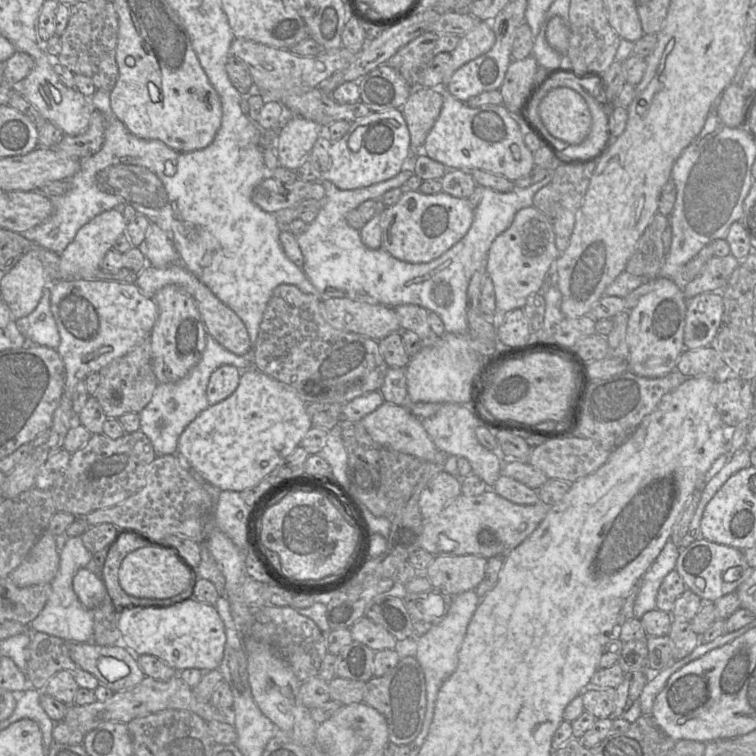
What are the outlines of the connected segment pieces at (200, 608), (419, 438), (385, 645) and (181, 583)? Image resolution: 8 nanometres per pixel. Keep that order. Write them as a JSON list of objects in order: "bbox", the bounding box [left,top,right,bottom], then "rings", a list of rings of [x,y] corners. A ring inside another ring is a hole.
[{"bbox":[118,599,226,672],"rings":[[[196,599],[170,607],[134,606],[118,614],[122,644],[136,656],[147,654],[160,659],[176,672],[199,669],[203,672],[219,668],[224,655],[226,633],[215,605]]]},{"bbox":[361,401,438,461],"rings":[[[384,401],[376,410],[361,419],[371,438],[387,449],[409,454],[426,461],[434,461],[438,448],[423,427],[422,420],[404,405]]]},{"bbox":[350,617,397,651],"rings":[[[366,617],[357,620],[350,628],[355,642],[361,642],[373,651],[394,649],[397,639],[383,626],[374,623]]]},{"bbox":[118,545,189,599],"rings":[[[147,545],[129,553],[123,559],[118,577],[122,589],[137,598],[170,599],[187,590],[189,584],[187,569],[172,553]]]}]

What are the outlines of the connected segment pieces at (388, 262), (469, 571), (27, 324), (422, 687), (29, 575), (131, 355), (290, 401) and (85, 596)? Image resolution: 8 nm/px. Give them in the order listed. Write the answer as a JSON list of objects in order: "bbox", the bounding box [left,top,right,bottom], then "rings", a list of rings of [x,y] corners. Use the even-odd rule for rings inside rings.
[{"bbox":[296,151,553,334],"rings":[[[409,151],[409,160],[395,177],[377,184],[353,190],[341,190],[330,180],[322,177],[321,183],[325,189],[326,203],[319,210],[318,215],[307,229],[296,236],[296,241],[304,257],[302,270],[324,298],[349,298],[354,301],[371,304],[382,304],[395,307],[401,304],[416,304],[428,311],[436,312],[441,318],[445,332],[454,334],[468,334],[466,316],[467,289],[472,275],[485,266],[488,251],[495,238],[512,224],[516,213],[533,206],[534,195],[546,186],[553,177],[549,173],[543,180],[527,187],[514,187],[508,192],[498,192],[491,188],[482,187],[482,199],[474,210],[473,222],[467,233],[440,257],[426,263],[409,263],[390,255],[383,248],[369,249],[361,241],[360,232],[350,227],[346,222],[346,214],[367,200],[378,200],[384,193],[394,188],[405,187],[409,178],[414,174],[414,157]]]},{"bbox":[418,554,487,595],"rings":[[[465,554],[460,556],[437,556],[434,557],[434,559],[424,572],[418,573],[424,573],[425,576],[430,580],[434,589],[439,590],[442,593],[455,595],[466,592],[468,590],[475,590],[475,588],[484,578],[486,565],[487,558],[473,554]]]},{"bbox":[15,285,60,349],"rings":[[[47,285],[35,310],[27,317],[15,321],[28,344],[56,349],[60,344],[60,335],[51,312],[50,293]]]},{"bbox":[363,657,427,746],"rings":[[[416,657],[402,658],[386,675],[367,681],[363,702],[385,717],[390,742],[397,746],[412,743],[422,729],[427,704],[425,675]]]},{"bbox":[7,530,60,587],"rings":[[[46,530],[24,561],[7,577],[19,587],[51,583],[60,564],[55,537]]]},{"bbox":[92,337,158,418],"rings":[[[150,337],[144,339],[125,355],[111,361],[99,371],[100,382],[92,397],[95,397],[103,408],[107,418],[135,412],[140,413],[152,399],[158,384],[152,368]]]},{"bbox":[178,366,311,492],"rings":[[[252,366],[241,371],[239,384],[229,397],[208,406],[184,429],[178,440],[178,454],[203,481],[220,490],[242,492],[259,484],[279,466],[300,445],[311,427],[306,403],[297,391]]]},{"bbox":[73,567,107,610],"rings":[[[90,567],[78,570],[73,578],[73,590],[82,605],[93,610],[107,598],[107,589],[97,571]]]}]

